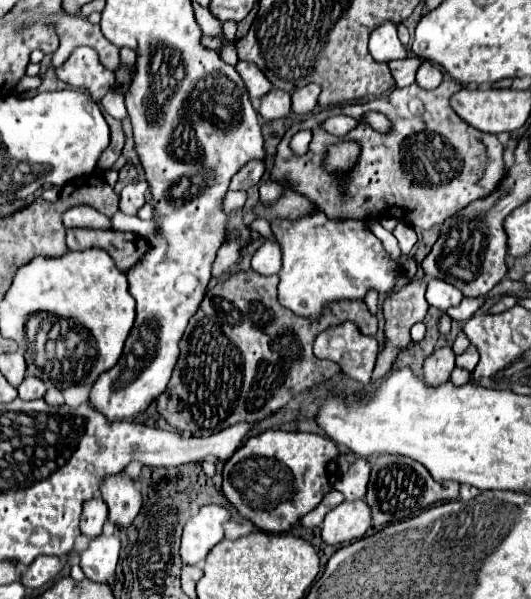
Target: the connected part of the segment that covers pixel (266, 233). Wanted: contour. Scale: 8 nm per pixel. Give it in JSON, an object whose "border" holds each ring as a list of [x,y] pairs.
{"border":[[[257,219],[254,222],[252,222],[250,225],[248,225],[248,229],[250,231],[257,231],[260,233],[263,237],[265,237],[266,240],[269,240],[274,243],[278,243],[274,236],[272,235],[270,224],[265,219]]]}

